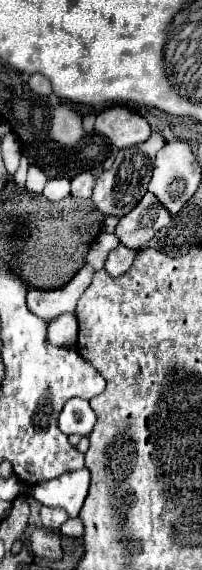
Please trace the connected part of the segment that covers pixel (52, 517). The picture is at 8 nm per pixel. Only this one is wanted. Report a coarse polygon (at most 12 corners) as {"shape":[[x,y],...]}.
{"shape":[[41,508],[43,528],[57,532],[69,516],[61,508]]}

